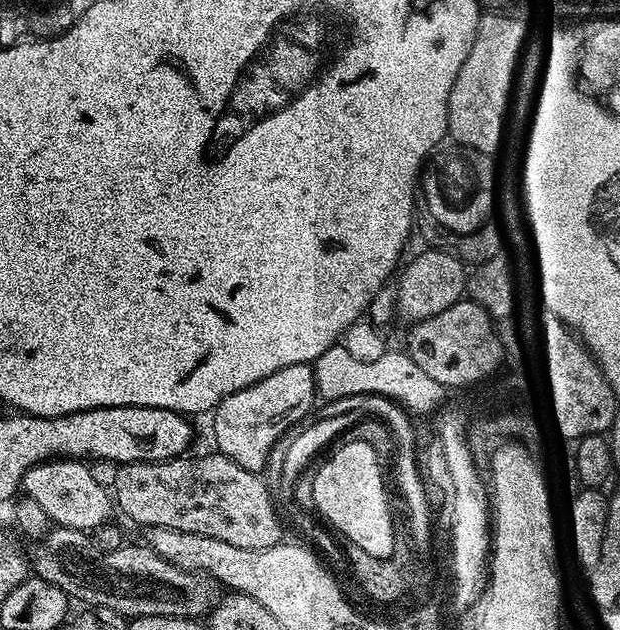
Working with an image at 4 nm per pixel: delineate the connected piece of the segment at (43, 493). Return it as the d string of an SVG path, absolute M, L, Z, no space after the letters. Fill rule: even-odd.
M62 458L38 463L23 475L21 487L26 498L44 509L52 524L75 531L98 530L108 522L109 511L113 509L108 490L97 485L90 468L82 460Z

